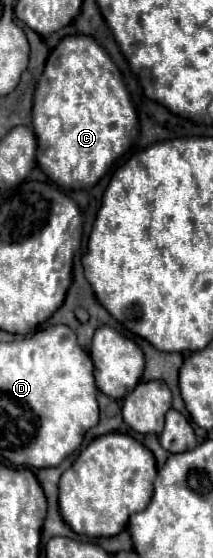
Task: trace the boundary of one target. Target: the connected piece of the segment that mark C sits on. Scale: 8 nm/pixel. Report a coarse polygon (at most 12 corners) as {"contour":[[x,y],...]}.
{"contour":[[89,35],[51,51],[33,97],[38,166],[93,187],[137,113]]}

